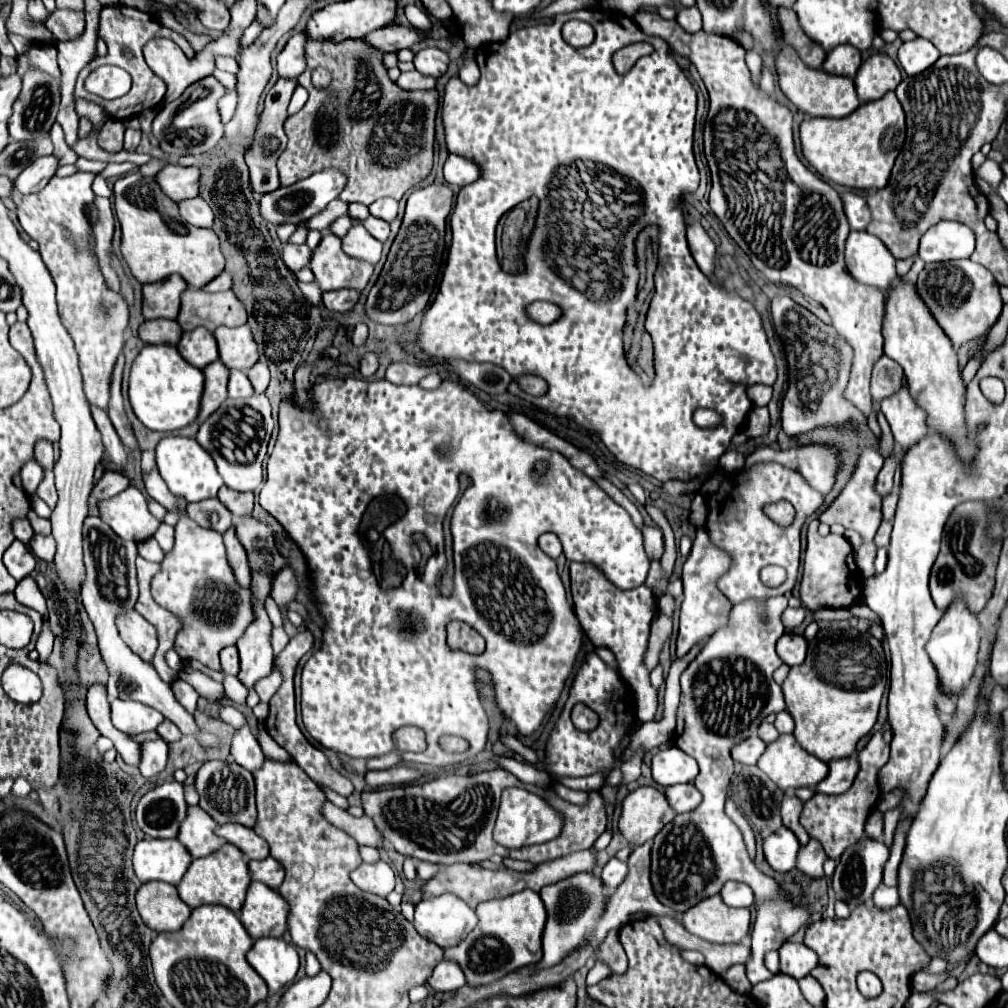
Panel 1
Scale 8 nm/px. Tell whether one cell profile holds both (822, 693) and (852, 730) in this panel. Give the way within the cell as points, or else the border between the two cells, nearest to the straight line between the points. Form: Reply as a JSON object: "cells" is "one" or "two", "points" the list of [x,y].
{"cells":"one","points":[[832,708],[852,722]]}

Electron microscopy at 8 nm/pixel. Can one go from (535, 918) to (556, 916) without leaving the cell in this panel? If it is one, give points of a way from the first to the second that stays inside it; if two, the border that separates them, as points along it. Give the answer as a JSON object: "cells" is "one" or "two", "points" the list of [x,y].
{"cells":"two","points":[[536,966],[543,957],[542,937],[544,934],[544,929],[547,921],[547,911],[545,905],[543,904],[543,900],[541,900],[539,893]]}

